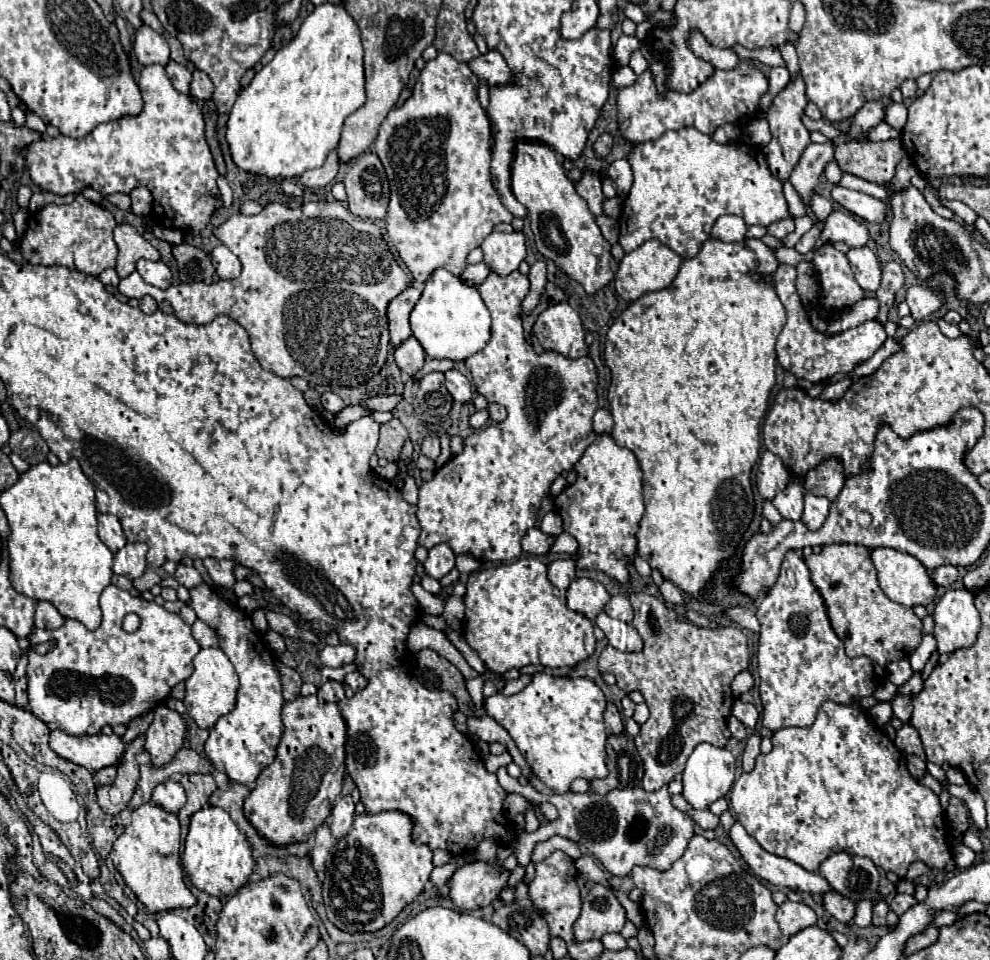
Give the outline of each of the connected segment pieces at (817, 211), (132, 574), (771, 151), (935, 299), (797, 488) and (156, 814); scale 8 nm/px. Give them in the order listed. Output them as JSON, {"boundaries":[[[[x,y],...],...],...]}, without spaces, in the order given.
{"boundaries":[[[[816,194],[816,196],[812,198],[810,210],[814,212],[814,216],[816,216],[818,220],[826,220],[826,216],[830,216],[830,212],[832,212],[834,208],[832,208],[832,202],[830,202],[830,200],[826,200],[826,198],[822,198],[822,196]]],[[[142,542],[126,544],[122,550],[114,554],[114,574],[126,576],[130,580],[136,580],[146,572],[146,552],[148,546]]],[[[798,76],[792,84],[788,84],[770,104],[768,112],[766,112],[766,120],[770,122],[770,132],[772,132],[772,140],[770,144],[764,148],[766,152],[766,162],[770,172],[774,172],[774,178],[786,182],[790,178],[790,172],[794,170],[794,164],[798,164],[802,152],[806,150],[806,146],[810,144],[810,132],[806,130],[806,126],[802,124],[802,114],[804,108],[808,104],[806,96],[804,96],[804,80],[802,76]]],[[[912,286],[906,294],[906,302],[908,302],[912,318],[916,322],[924,320],[926,316],[930,316],[932,312],[936,312],[942,306],[942,298],[924,286]]],[[[788,484],[786,490],[778,492],[772,504],[778,508],[782,518],[786,520],[800,520],[802,516],[802,502],[804,500],[804,488],[800,484]]],[[[142,804],[132,812],[132,824],[116,838],[110,858],[122,874],[126,886],[150,914],[190,908],[196,904],[194,894],[184,884],[184,870],[180,866],[180,824],[176,814],[166,812],[156,804]]]]}

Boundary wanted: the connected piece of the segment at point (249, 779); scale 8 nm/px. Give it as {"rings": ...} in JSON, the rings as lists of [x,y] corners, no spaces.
{"rings":[[[200,584],[192,588],[190,600],[192,600],[192,608],[196,616],[216,630],[218,640],[222,640],[222,650],[234,664],[236,674],[240,678],[236,708],[230,714],[222,716],[216,722],[216,726],[210,730],[210,736],[204,744],[204,752],[210,758],[212,766],[224,772],[230,780],[252,786],[258,774],[268,764],[274,762],[276,746],[284,730],[282,718],[280,718],[280,710],[284,704],[280,676],[274,666],[274,660],[270,660],[266,646],[256,634],[252,620],[246,612],[218,598],[218,594],[208,584]]]}

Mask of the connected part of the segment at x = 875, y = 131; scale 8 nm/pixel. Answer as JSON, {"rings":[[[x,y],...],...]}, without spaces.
{"rings":[[[886,122],[876,124],[876,126],[870,128],[870,132],[868,132],[868,138],[874,140],[874,142],[878,142],[878,140],[890,140],[890,138],[898,138],[898,136],[900,136],[900,132],[894,130],[894,128],[890,128]]]}

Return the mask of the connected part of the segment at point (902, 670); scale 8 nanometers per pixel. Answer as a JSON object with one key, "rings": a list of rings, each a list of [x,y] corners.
{"rings":[[[902,658],[902,660],[896,660],[896,662],[890,662],[888,666],[886,666],[886,670],[888,670],[888,678],[894,682],[894,684],[904,684],[914,672],[912,672],[912,668],[910,668],[910,662],[908,662],[908,658]]]}

